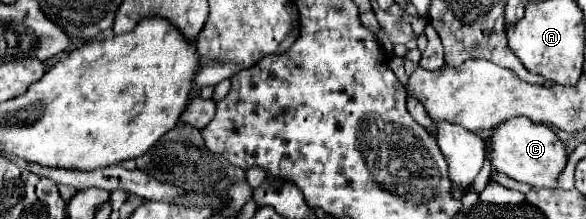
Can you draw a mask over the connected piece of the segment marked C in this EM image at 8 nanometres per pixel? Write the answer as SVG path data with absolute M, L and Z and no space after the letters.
M524 116L510 118L496 126L496 134L492 138L492 154L490 164L494 170L514 178L518 182L526 182L530 186L540 188L558 188L558 178L564 172L568 162L566 144L544 124L534 124Z

